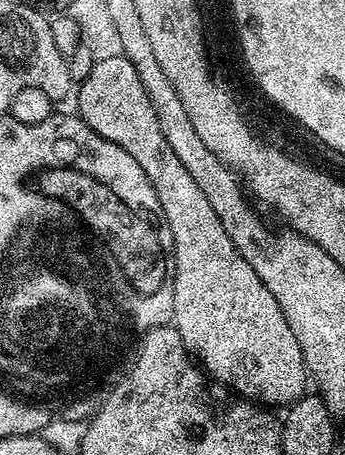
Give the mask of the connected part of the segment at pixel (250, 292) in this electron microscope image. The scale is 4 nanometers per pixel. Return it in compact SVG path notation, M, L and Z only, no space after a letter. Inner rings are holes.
M125 57L102 60L101 62L96 61L90 76L86 76L86 80L79 83L78 94L79 90L79 118L90 128L94 128L94 132L98 132L98 136L118 144L118 148L126 148L126 152L130 152L130 156L134 156L134 160L138 160L138 164L142 164L142 172L146 172L150 184L162 204L162 212L168 221L168 227L172 233L174 248L176 249L174 255L174 273L172 275L174 280L174 312L172 313L172 322L177 332L182 336L185 346L194 355L195 361L215 381L257 404L263 404L265 407L273 408L272 406L281 406L281 408L284 408L303 398L306 393L306 387L304 387L304 382L306 383L304 353L298 344L298 340L294 340L294 332L290 332L290 324L286 324L286 316L282 316L282 308L278 308L278 300L274 300L274 296L270 296L270 288L266 288L262 284L262 280L258 280L258 272L254 272L252 265L236 251L230 236L226 236L226 228L222 228L218 216L214 216L214 208L210 208L210 200L206 200L206 192L202 192L202 188L198 188L198 184L194 184L194 179L190 176L190 172L186 172L186 164L182 164L182 160L178 160L178 156L174 156L170 144L166 142L166 136L162 134L162 128L158 124L158 116L150 104L150 96L146 96L146 88L142 86L142 80L138 80L138 72L134 72L134 64L130 64L130 60Z

